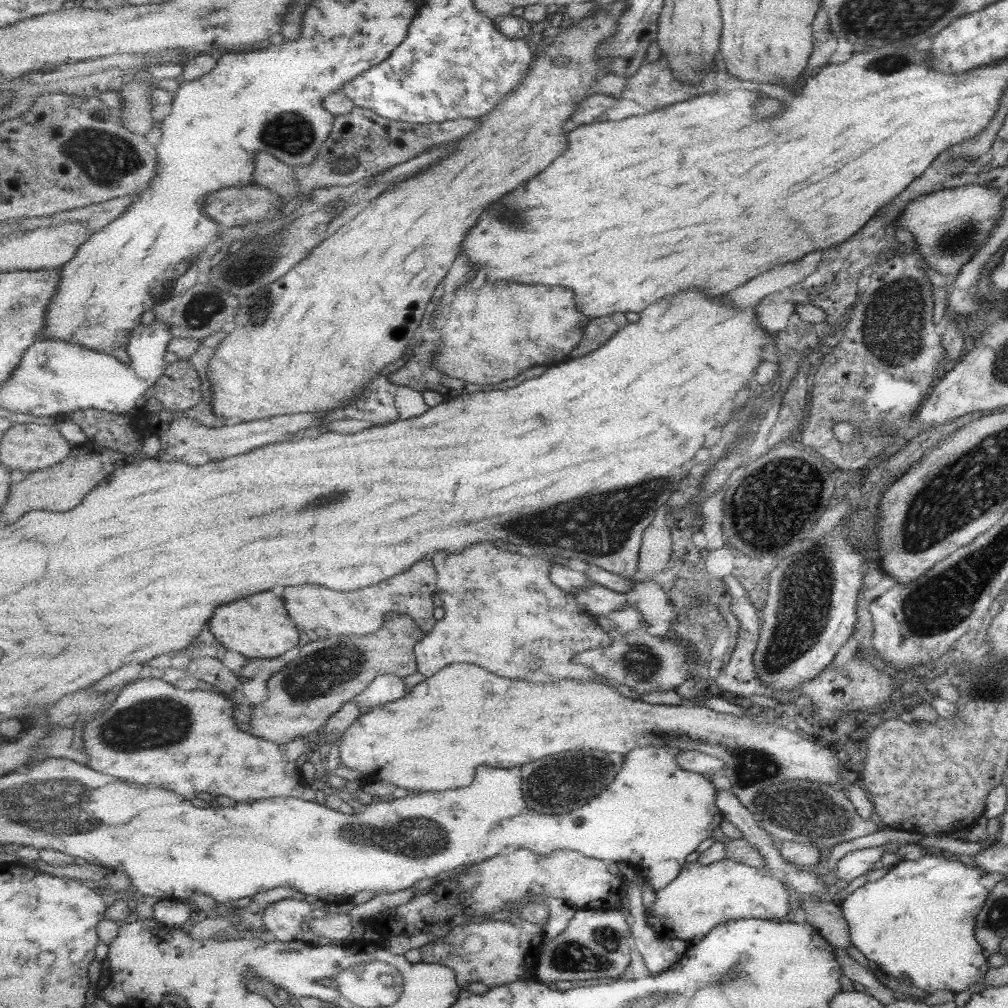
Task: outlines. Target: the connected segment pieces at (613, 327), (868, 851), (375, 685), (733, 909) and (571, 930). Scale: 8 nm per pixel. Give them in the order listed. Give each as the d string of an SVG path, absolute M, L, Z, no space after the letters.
M621 312L619 314L613 314L613 316L605 316L605 318L591 320L591 324L587 326L587 332L584 334L584 339L571 356L577 358L577 356L585 356L585 354L597 350L611 336L617 334L625 324L627 324L627 316L621 314Z
M883 846L855 849L846 853L835 863L835 878L846 883L851 882L857 876L871 870L873 863L877 862L883 853Z
M385 674L375 678L375 681L371 682L353 701L363 710L370 710L388 702L395 702L403 698L408 691L405 679L401 676Z
M727 857L707 865L698 860L687 863L673 882L655 893L657 897L647 909L648 922L659 936L666 939L683 939L688 943L704 939L711 930L727 921L744 918L781 920L789 910L785 883L777 875L765 867L747 866L746 863L735 862Z
M578 909L569 926L553 942L544 944L533 979L544 982L563 980L589 980L621 976L631 964L631 946L627 939L632 938L631 922L621 910Z

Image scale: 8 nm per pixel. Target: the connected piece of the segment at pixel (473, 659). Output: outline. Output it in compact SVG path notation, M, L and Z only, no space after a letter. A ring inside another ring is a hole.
M491 542L473 544L461 554L435 552L431 560L437 566L438 596L443 602L445 616L436 622L435 628L415 645L418 673L435 677L442 669L457 663L483 666L486 670L503 674L503 678L518 679L529 683L557 683L566 679L582 682L600 681L616 687L619 694L639 699L639 692L625 684L600 678L590 667L573 662L573 657L586 650L609 648L613 639L601 628L593 614L579 607L577 594L567 593L550 580L555 564L545 558L529 558L515 552L501 550Z

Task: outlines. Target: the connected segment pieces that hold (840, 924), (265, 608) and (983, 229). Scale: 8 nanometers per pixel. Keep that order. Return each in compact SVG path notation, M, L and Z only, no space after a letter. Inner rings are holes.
M800 901L805 922L818 930L821 938L824 938L832 947L842 948L850 946L848 926L842 917L838 905L828 901L827 904L806 903Z
M273 592L253 594L251 598L243 598L239 602L221 606L219 610L215 610L211 630L225 649L238 652L247 659L277 658L301 642L299 630L294 623L291 624L284 600Z
M979 185L933 191L910 200L894 227L908 230L926 268L953 279L958 270L985 244L1000 219L1004 194Z

